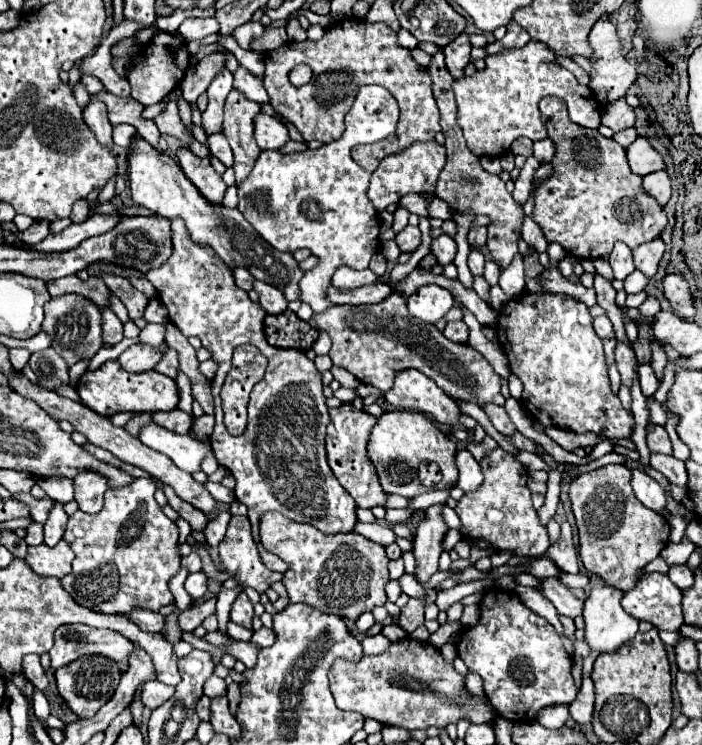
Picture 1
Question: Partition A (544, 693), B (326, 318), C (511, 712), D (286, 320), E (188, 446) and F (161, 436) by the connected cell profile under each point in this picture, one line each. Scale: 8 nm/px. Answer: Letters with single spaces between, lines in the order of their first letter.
A C
B
D
E F

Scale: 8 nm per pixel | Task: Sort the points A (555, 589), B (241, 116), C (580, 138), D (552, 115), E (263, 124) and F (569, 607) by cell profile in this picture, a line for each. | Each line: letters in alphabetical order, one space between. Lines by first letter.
A F
B
C D
E

